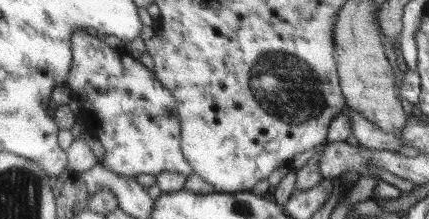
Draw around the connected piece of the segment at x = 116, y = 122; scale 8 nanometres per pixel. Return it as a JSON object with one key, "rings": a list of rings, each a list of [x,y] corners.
{"rings":[[[77,29],[71,36],[72,63],[66,83],[83,106],[84,116],[91,115],[99,123],[97,137],[105,149],[103,161],[99,161],[113,173],[123,177],[157,176],[162,172],[177,172],[183,176],[193,175],[193,168],[187,161],[181,147],[181,124],[175,96],[138,59],[117,53],[98,37],[88,35],[87,29]]]}

